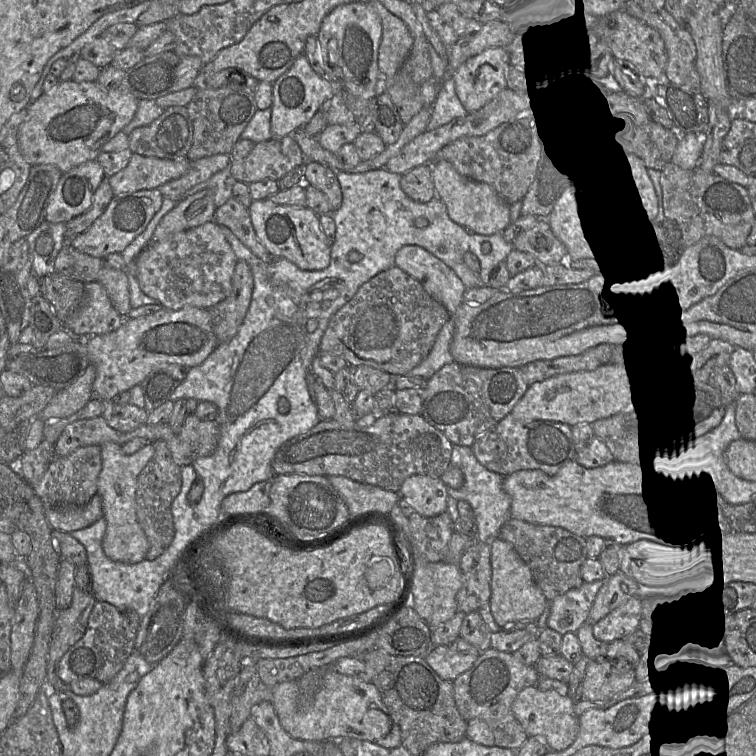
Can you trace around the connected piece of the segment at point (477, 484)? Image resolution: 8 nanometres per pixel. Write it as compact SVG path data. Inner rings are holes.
M453 445L450 465L460 468L464 474L464 484L459 489L448 487L447 512L453 522L460 519L457 501L468 502L474 512L477 541L490 543L499 537L500 529L511 518L511 498L503 488L504 476L488 470L476 458L472 447Z

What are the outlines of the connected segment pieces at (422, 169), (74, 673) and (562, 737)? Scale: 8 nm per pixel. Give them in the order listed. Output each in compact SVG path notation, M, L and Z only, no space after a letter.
M430 164L417 166L401 175L400 186L409 198L419 203L436 198Z
M97 601L83 637L61 658L58 676L66 686L84 678L92 678L106 684L117 675L127 658L134 652L135 639L136 631L130 627L125 613L107 602Z
M536 686L522 689L512 703L512 712L529 737L541 739L550 751L563 751L576 739L579 719L574 713L575 702L568 695Z

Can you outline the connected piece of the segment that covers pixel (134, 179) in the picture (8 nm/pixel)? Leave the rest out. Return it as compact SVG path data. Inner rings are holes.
M133 153L127 166L109 177L109 183L114 196L132 193L139 190L158 189L158 187L163 184L184 175L189 170L190 163L191 161L189 161L187 157L171 160L147 157L138 153Z

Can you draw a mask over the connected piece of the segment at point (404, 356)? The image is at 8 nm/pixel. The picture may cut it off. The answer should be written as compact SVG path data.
M394 265L364 283L353 298L331 317L319 350L341 356L352 367L366 365L391 375L406 375L427 357L450 316L446 308L431 297L418 280Z

